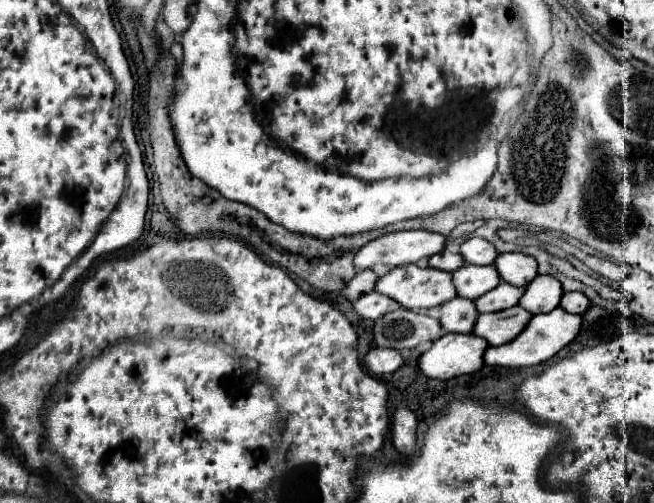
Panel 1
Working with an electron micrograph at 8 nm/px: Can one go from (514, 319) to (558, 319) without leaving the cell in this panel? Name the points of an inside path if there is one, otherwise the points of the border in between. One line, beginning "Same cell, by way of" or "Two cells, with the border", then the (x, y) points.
Two cells, with the border (489, 346), (500, 346), (513, 341), (524, 331), (533, 316)

